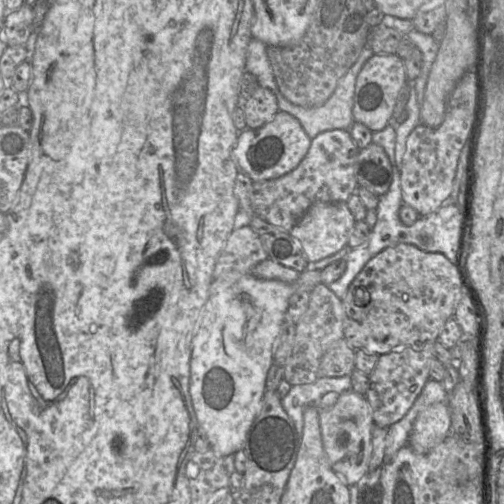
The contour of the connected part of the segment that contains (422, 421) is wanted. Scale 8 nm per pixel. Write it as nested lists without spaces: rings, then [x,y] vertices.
[[[447,403],[432,404],[415,419],[408,445],[417,453],[427,453],[450,434],[451,425]]]

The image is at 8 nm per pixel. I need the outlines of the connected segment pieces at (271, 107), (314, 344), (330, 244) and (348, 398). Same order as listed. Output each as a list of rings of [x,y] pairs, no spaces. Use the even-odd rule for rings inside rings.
[[[258,86],[243,106],[247,128],[258,129],[270,122],[279,111],[275,94]]]
[[[323,283],[310,292],[309,306],[295,324],[294,346],[284,365],[284,379],[293,385],[309,384],[318,378],[323,355],[337,341],[344,339],[345,310],[343,302]]]
[[[346,202],[316,203],[311,206],[289,233],[299,242],[309,262],[317,262],[347,247],[356,223]]]
[[[348,391],[339,394],[333,406],[319,409],[318,413],[323,447],[329,464],[346,485],[353,486],[369,472],[372,433],[375,427],[372,409],[365,396]]]

